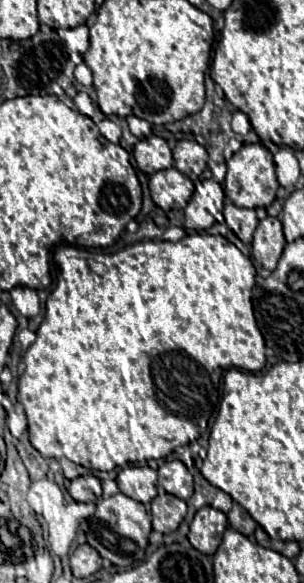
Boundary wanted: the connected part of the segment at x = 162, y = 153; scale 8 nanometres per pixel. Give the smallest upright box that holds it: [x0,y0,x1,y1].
[133,136,173,174]

